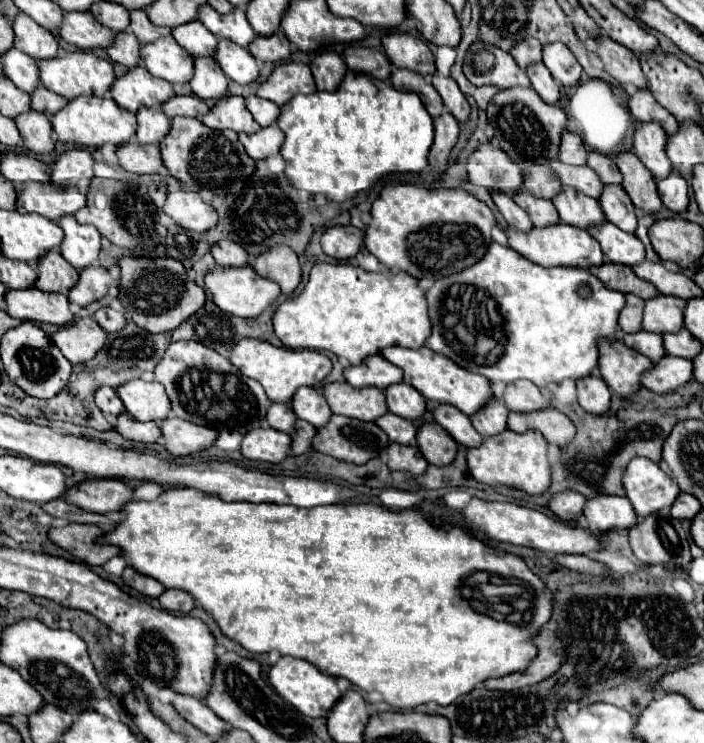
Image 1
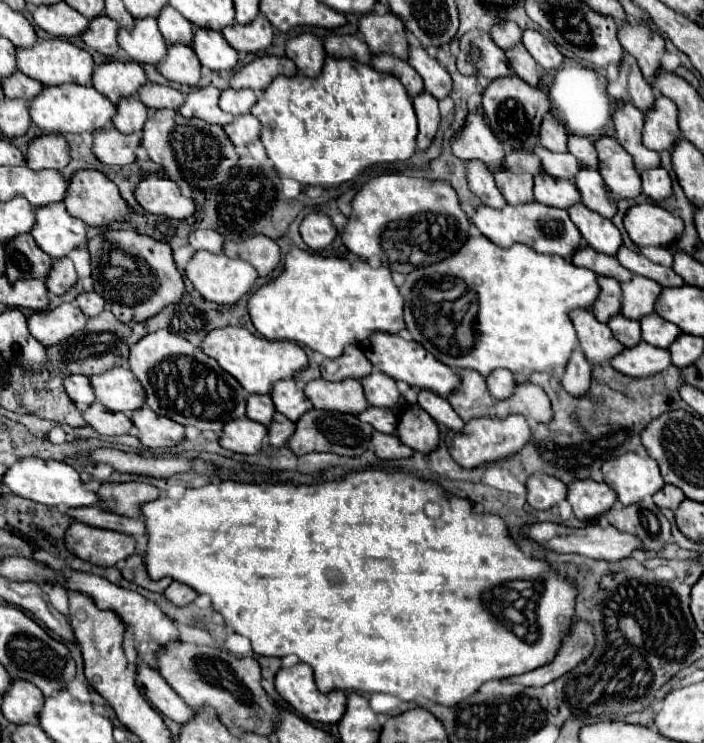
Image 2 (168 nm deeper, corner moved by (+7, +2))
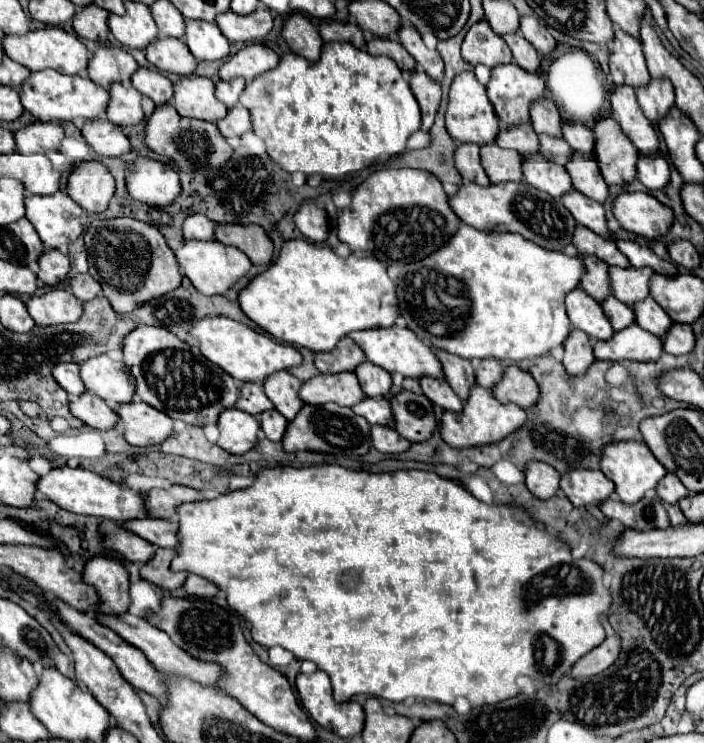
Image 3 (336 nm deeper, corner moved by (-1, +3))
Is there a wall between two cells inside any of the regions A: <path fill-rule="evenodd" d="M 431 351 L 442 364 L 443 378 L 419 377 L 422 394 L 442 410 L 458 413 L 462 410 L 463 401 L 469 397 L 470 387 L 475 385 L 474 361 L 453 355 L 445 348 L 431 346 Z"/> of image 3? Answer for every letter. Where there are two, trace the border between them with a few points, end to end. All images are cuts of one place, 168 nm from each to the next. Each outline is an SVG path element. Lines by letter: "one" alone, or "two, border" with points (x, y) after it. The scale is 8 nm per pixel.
A: two, border (443, 377), (452, 390), (462, 402)

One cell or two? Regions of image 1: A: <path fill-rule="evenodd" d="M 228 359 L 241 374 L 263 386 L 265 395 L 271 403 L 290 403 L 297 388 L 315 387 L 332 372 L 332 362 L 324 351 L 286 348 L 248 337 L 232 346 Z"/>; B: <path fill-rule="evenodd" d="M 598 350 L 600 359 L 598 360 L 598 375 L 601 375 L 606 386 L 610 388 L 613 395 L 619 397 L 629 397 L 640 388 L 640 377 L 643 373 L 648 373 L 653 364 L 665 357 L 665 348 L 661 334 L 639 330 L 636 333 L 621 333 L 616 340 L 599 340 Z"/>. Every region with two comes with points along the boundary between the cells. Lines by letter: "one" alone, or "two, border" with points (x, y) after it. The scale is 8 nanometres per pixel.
A: one
B: two, border (620, 336), (624, 343), (654, 362)

